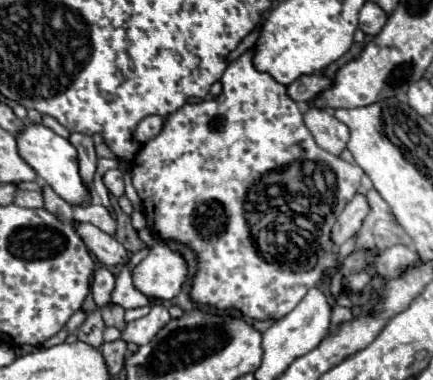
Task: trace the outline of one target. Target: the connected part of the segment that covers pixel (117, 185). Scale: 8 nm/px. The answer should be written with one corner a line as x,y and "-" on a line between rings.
107,170
103,176
103,184
107,186
107,190
119,198
125,190
123,190
123,172
121,170

